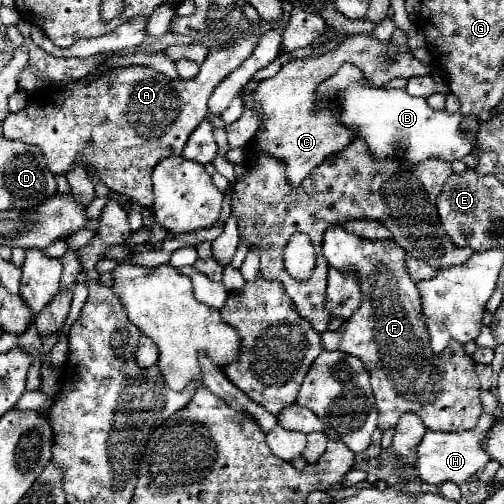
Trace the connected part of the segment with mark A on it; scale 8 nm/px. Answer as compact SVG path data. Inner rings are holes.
M246 30L238 34L238 42L234 42L228 48L216 48L208 54L206 62L202 64L200 72L192 80L172 80L152 68L146 66L128 66L128 68L116 68L112 72L100 74L92 82L74 82L66 88L48 86L34 94L28 94L26 108L18 112L10 112L6 120L2 122L4 138L6 140L20 140L24 144L34 144L44 154L48 168L52 174L66 174L70 172L76 162L82 162L84 168L92 168L98 176L98 180L108 186L112 192L124 194L130 200L138 202L144 208L152 206L152 168L168 156L180 156L182 148L186 146L188 136L192 130L202 122L206 116L206 102L212 94L212 90L226 78L226 74L234 72L254 50L260 30Z

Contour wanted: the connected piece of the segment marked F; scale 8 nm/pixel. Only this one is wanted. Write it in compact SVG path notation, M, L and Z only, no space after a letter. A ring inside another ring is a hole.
M336 226L324 234L322 252L332 268L354 276L362 292L360 308L340 326L336 338L333 331L320 336L322 348L346 352L364 362L376 398L378 428L396 428L400 416L412 412L422 418L428 430L474 430L482 414L478 396L480 382L474 372L476 364L460 342L452 340L440 354L430 348L426 324L422 322L422 306L418 302L418 288L408 274L404 250L396 242L366 242L354 238L346 234L344 228Z

